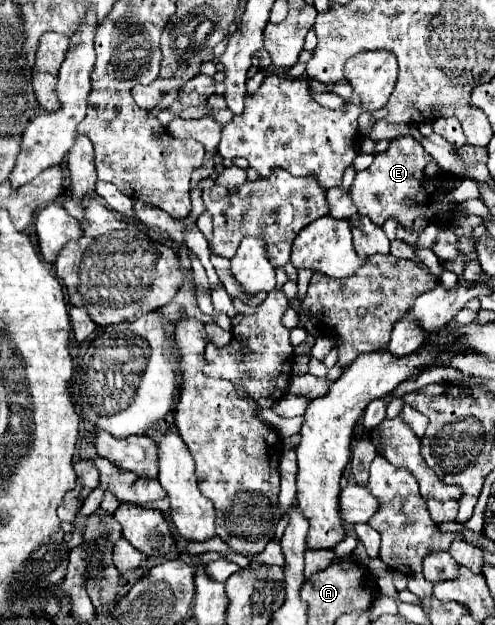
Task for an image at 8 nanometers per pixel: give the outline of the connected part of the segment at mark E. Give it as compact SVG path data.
M400 136L396 138L390 148L382 154L376 154L374 164L362 172L356 174L354 184L350 188L350 198L354 206L358 208L358 214L368 216L376 226L382 226L388 218L398 218L402 226L412 228L412 222L420 216L430 222L448 224L450 218L462 216L458 206L444 206L444 196L448 194L446 186L446 174L442 172L434 190L428 190L428 202L424 202L424 166L432 160L430 154L424 152L424 148L412 138L412 136Z

